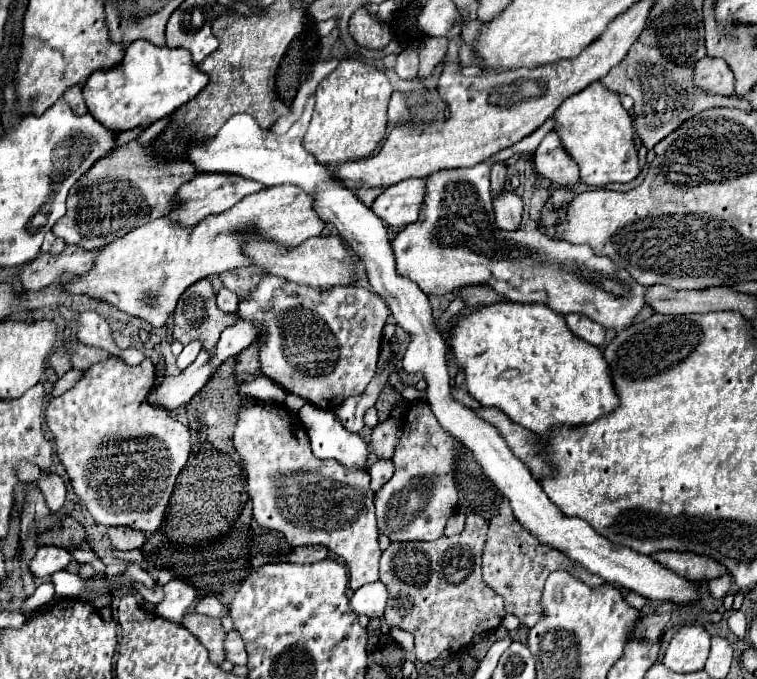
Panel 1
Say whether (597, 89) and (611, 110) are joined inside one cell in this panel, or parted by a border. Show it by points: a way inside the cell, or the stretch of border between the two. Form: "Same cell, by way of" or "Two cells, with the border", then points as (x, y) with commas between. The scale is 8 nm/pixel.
Same cell, by way of (600, 103)

